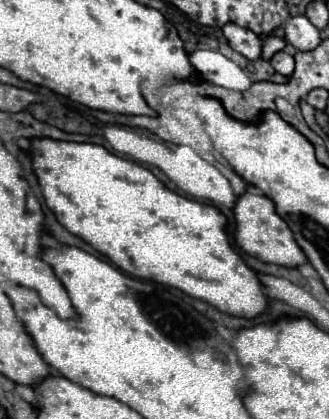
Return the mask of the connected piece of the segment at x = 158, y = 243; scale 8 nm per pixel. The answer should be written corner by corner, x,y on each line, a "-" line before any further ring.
40,137
30,139
28,153
32,157
32,167
38,177
44,201
58,223
64,225
72,235
90,243
124,273
176,287
190,297
208,301
230,315
244,315
252,319
266,309
268,297
260,289
258,275
230,247
228,235
224,231
226,217
216,207
170,191
152,175
152,171
110,153
102,145

